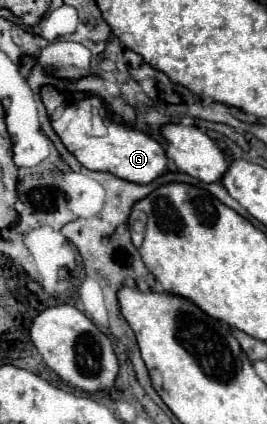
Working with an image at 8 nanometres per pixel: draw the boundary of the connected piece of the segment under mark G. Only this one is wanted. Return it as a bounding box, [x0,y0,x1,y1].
[42,87,168,185]

